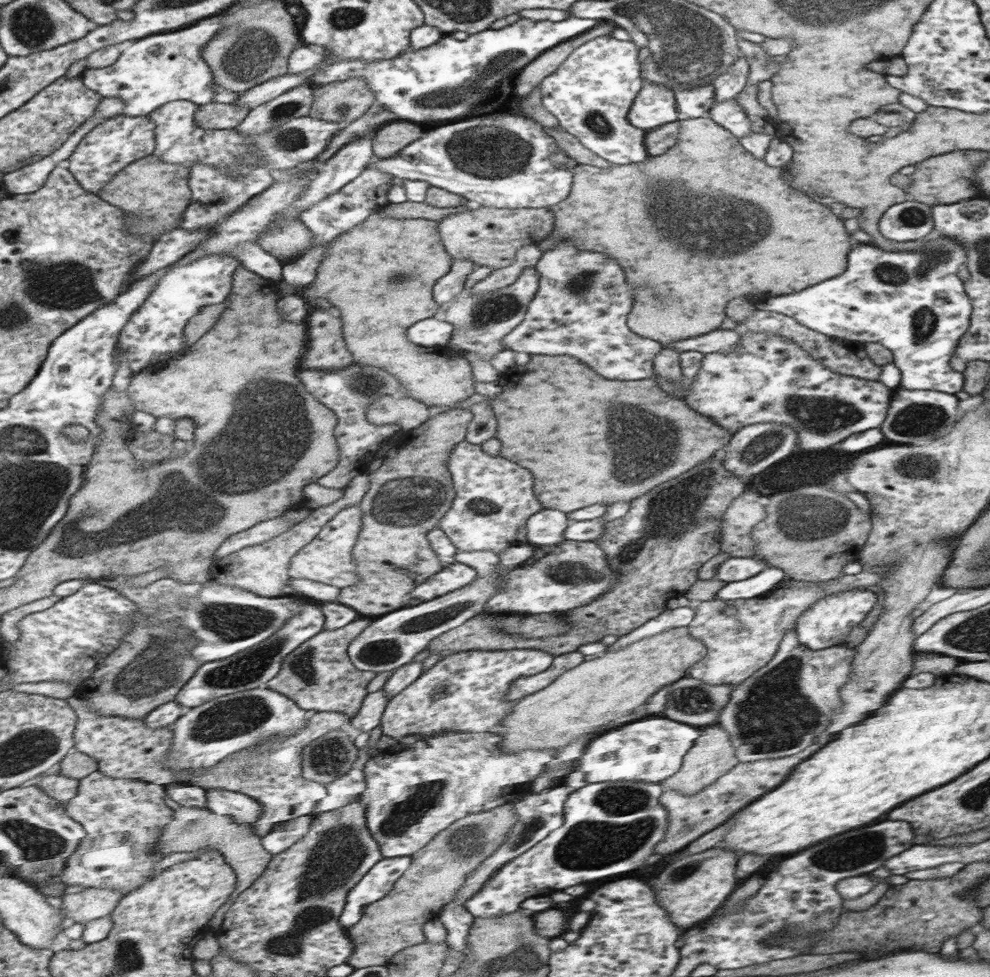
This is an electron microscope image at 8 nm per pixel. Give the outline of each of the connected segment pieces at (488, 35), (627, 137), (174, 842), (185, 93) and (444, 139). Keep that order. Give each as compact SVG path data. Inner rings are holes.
M568 17L561 21L520 18L514 24L469 35L465 40L445 34L433 46L402 52L394 59L376 62L346 61L322 69L314 77L320 86L362 77L374 91L377 103L388 106L392 120L450 122L472 114L488 100L488 94L514 70L524 68L542 52L581 35L600 20Z
M600 36L578 48L578 52L574 52L574 56L570 56L570 60L558 68L558 72L553 72L539 84L543 107L556 117L562 130L573 134L593 155L601 156L612 165L642 162L650 155L645 146L647 132L629 122L629 112L645 83L642 77L642 72L646 72L646 68L642 68L642 50L646 48L649 47L638 47L635 40Z
M181 807L175 811L175 819L166 828L162 840L155 846L156 851L164 855L174 852L194 852L204 849L218 849L224 852L227 861L238 873L238 887L233 898L217 913L217 916L210 923L211 930L220 930L225 922L226 914L235 906L240 896L249 890L268 871L273 854L265 847L263 837L256 834L251 824L240 824L233 816L222 816L216 814L209 807Z
M214 16L198 22L192 28L180 32L156 34L138 39L126 53L112 66L106 68L86 68L82 74L88 88L100 92L104 97L120 97L126 100L124 114L133 117L148 116L166 104L190 100L205 105L216 101L216 95L224 91L216 81L214 70L205 60L203 52L222 28L222 16Z
M500 112L434 128L392 157L374 156L366 168L427 182L465 197L474 206L517 209L549 208L566 199L574 166L576 162L556 146L538 121Z

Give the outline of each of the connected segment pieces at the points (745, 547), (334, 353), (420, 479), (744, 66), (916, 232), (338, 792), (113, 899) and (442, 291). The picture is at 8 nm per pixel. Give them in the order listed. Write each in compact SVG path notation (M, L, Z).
M746 492L730 504L723 515L721 526L721 548L732 558L755 557L756 541L750 537L751 531L766 518L766 509L760 504L756 492Z
M318 310L310 314L308 353L303 370L342 370L353 364L353 355L344 338L344 322L330 312Z
M462 408L432 416L420 427L406 432L403 438L398 439L392 445L380 468L369 474L369 490L362 504L364 515L361 531L352 548L358 581L355 585L343 588L339 600L350 608L356 609L360 616L377 618L394 610L406 608L406 604L410 604L410 592L428 577L444 569L438 554L430 546L428 535L434 528L439 527L441 518L453 506L456 486L448 470L449 456L452 456L452 451L457 444L465 440L472 419L473 412Z
M740 54L739 60L730 64L726 72L714 78L714 103L726 102L736 98L736 95L746 86L750 64L744 54Z
M914 199L892 205L879 220L882 236L898 243L924 240L933 228L933 209Z
M360 748L360 756L356 760L356 764L346 776L342 776L340 780L328 785L329 795L316 806L316 810L310 815L317 816L344 808L367 789L367 782L364 782L363 766L368 760L366 760L366 756L362 756L362 748Z
M90 888L78 894L66 895L63 909L75 922L88 923L111 916L121 905L124 896L120 891Z
M470 260L454 261L453 270L438 279L434 285L433 296L438 305L450 302L456 294L462 292L468 275L474 271L476 266Z

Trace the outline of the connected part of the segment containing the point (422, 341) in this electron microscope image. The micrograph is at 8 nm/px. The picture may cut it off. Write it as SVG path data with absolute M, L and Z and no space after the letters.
M432 316L414 323L409 328L409 340L418 346L446 350L446 344L452 338L453 332L454 324Z

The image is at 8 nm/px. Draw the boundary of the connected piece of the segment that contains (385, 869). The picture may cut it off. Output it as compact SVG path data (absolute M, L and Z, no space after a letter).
M401 857L383 858L378 864L378 868L374 868L374 872L370 872L370 876L364 876L358 882L358 888L354 888L354 892L350 892L349 901L345 907L342 916L342 924L347 927L356 925L363 918L364 908L380 898L384 898L394 882L406 872L406 868L410 867L410 859Z

